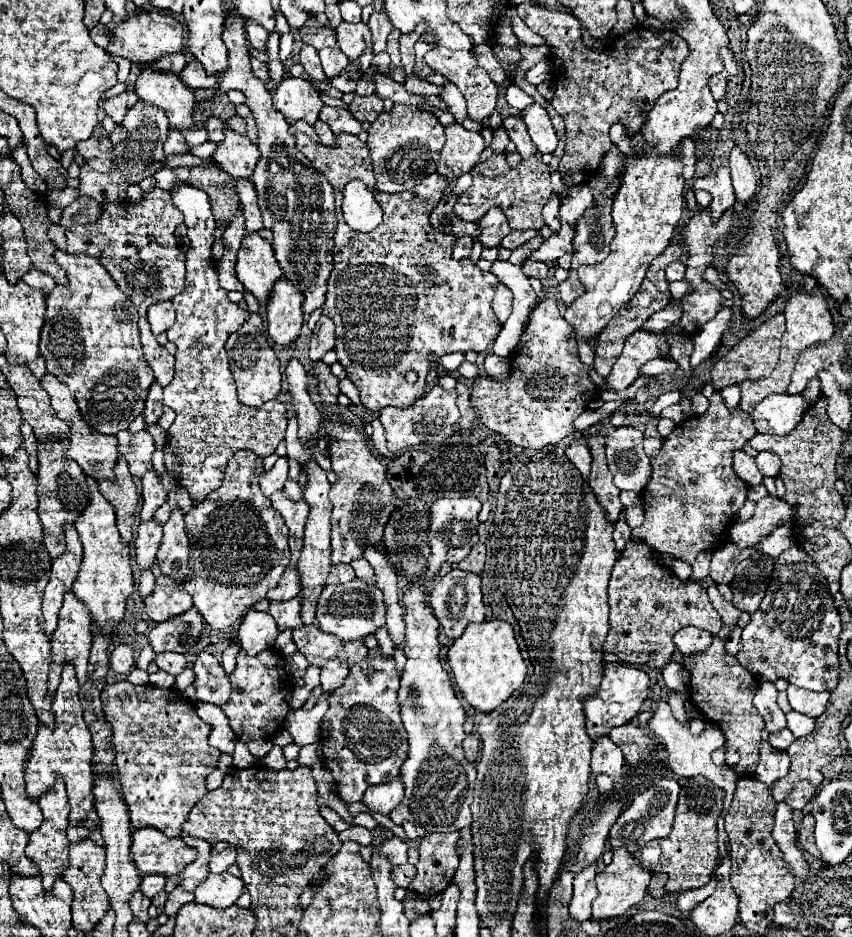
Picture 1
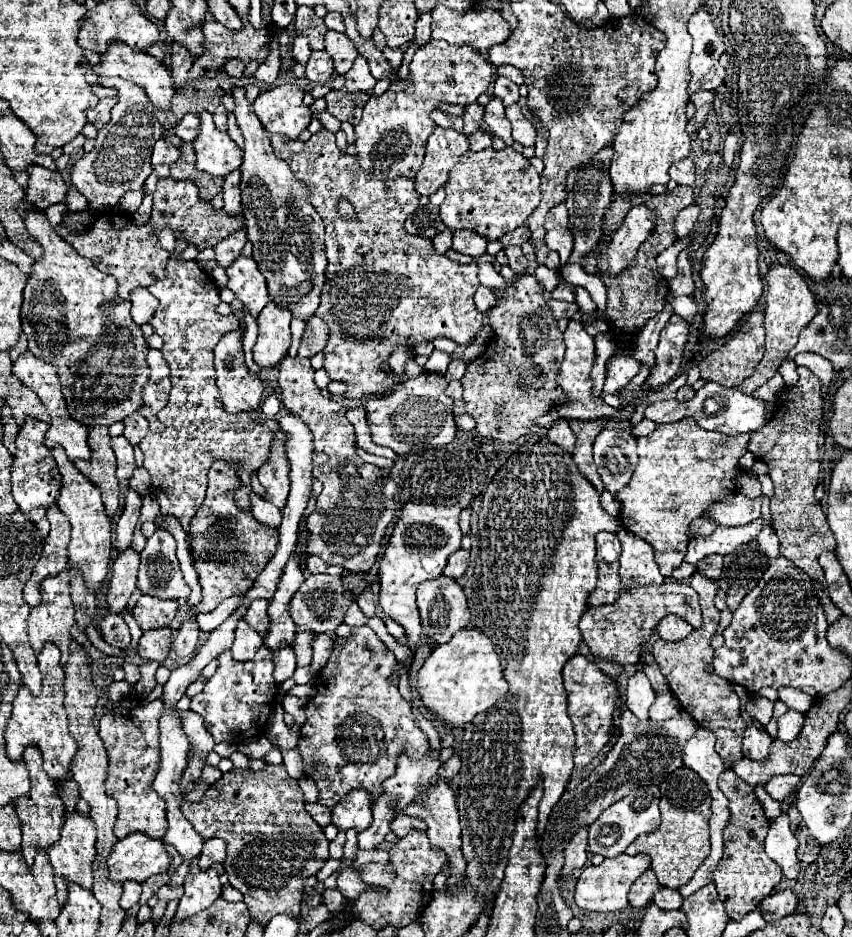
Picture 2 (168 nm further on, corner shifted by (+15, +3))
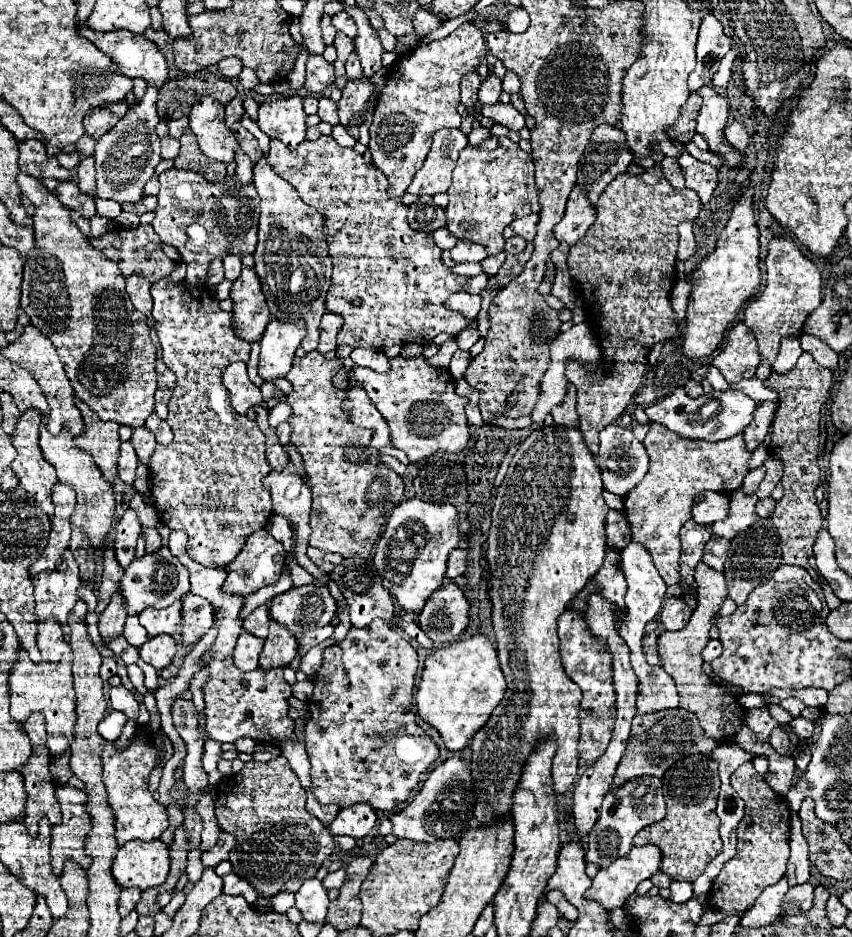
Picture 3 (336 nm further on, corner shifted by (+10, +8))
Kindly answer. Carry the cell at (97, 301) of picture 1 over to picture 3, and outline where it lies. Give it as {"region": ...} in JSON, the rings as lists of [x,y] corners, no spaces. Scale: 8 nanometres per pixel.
{"region":[[[20,172],[16,180],[22,192],[36,206],[32,216],[36,244],[24,260],[22,310],[26,310],[30,322],[52,340],[64,364],[66,376],[72,382],[74,394],[82,402],[86,402],[102,420],[112,420],[130,428],[144,426],[146,416],[154,412],[156,392],[156,348],[150,342],[146,316],[132,306],[118,264],[102,256],[102,252],[90,244],[90,240],[72,222],[70,210],[54,196],[54,192],[50,192],[38,178],[24,172]]]}

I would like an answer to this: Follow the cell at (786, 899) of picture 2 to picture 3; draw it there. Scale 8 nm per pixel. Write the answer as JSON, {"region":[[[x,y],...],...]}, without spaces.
{"region":[[[814,884],[792,886],[788,890],[788,894],[784,896],[782,914],[790,916],[790,914],[802,914],[802,912],[806,912],[812,906],[812,898],[814,898]]]}

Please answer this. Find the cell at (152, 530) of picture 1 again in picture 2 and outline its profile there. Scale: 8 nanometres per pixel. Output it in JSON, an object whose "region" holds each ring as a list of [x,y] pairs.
{"region":[[[129,547],[125,549],[125,553],[117,555],[107,591],[107,603],[113,613],[121,613],[127,607],[131,593],[135,591],[137,565],[139,565],[139,553],[135,549]]]}

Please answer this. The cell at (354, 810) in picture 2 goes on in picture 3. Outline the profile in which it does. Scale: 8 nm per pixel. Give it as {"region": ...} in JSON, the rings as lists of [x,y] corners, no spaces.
{"region":[[[354,804],[354,808],[344,808],[328,826],[332,836],[352,836],[364,838],[376,824],[376,812],[370,804]]]}

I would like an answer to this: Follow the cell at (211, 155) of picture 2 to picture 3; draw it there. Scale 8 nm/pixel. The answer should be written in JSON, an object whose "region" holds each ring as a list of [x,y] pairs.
{"region":[[[198,98],[188,114],[190,128],[198,138],[198,146],[202,154],[218,162],[234,160],[234,152],[238,150],[238,142],[232,130],[226,126],[224,106],[212,98]]]}

